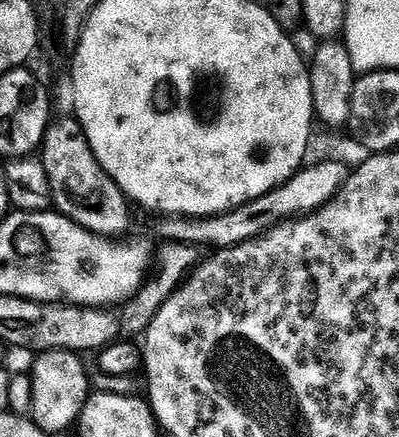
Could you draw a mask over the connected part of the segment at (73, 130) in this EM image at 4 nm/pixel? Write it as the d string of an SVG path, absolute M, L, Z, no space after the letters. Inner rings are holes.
M60 116L51 121L42 141L40 161L47 170L53 209L70 218L78 226L92 228L93 234L122 236L130 226L131 203L125 192L115 184L104 170L96 152L90 147L88 136L74 116Z

